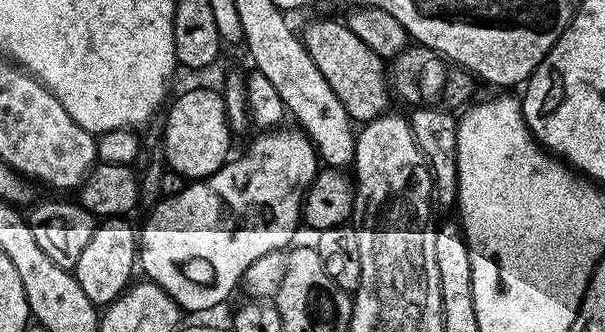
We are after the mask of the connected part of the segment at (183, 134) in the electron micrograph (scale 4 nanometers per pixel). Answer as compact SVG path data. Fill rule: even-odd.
M188 89L172 106L164 121L162 148L167 168L180 173L185 179L203 179L216 173L229 160L228 148L234 134L228 128L224 99L212 89Z

